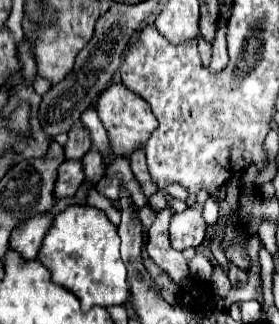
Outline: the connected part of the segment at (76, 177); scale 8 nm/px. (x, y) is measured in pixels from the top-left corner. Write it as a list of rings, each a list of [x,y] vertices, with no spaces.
[[[64,161],[64,165],[58,171],[58,181],[56,181],[56,197],[72,197],[78,187],[84,181],[84,171],[82,171],[82,161]]]

